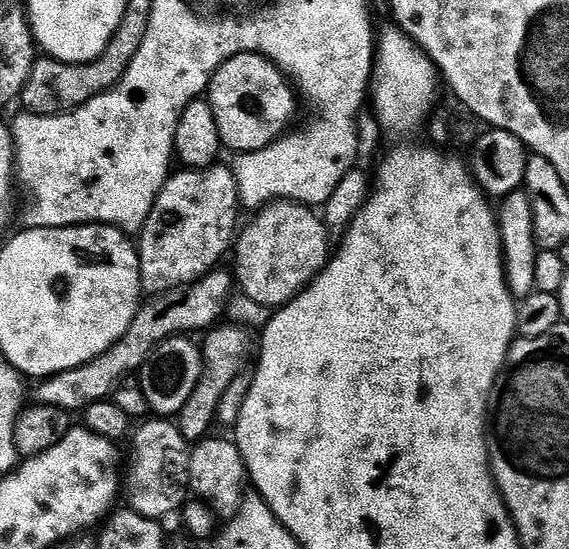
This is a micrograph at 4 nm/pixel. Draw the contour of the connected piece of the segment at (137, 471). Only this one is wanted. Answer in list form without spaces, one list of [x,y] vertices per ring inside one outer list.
[[[151,418],[140,426],[133,438],[133,448],[131,450],[131,472],[123,480],[123,494],[128,502],[128,507],[135,510],[139,515],[156,520],[175,513],[186,503],[188,487],[188,456],[190,454],[189,444],[180,434],[178,425],[167,418]]]

